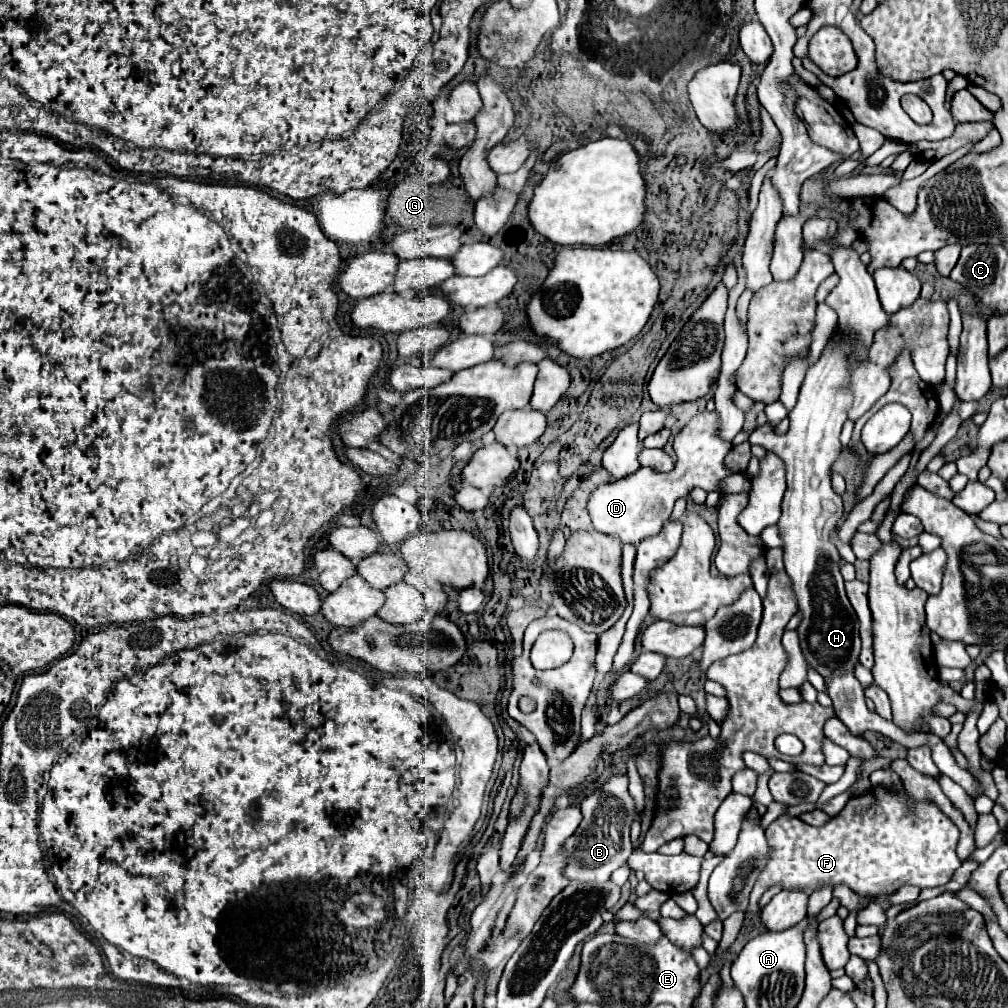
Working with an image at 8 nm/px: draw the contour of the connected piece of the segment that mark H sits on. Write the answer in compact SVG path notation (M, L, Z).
M827 344L821 358L803 380L797 406L789 412L791 426L787 434L777 436L775 432L765 432L765 426L759 426L749 436L751 444L767 448L785 462L789 486L777 528L783 540L785 572L791 578L791 590L801 612L801 624L797 628L799 644L807 664L823 678L853 672L861 654L859 618L845 596L843 576L839 572L841 556L831 542L831 532L837 530L843 518L843 500L831 488L831 466L841 454L839 434L847 420L847 408L853 402L847 390L849 354L851 344Z

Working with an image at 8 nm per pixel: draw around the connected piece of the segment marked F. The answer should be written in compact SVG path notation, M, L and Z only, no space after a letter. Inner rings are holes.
M871 788L853 796L847 806L825 826L809 826L799 818L779 816L765 830L769 840L769 864L761 870L749 896L749 908L757 908L763 892L773 884L801 888L811 894L821 884L847 884L861 896L895 892L905 884L919 888L945 886L961 866L955 846L957 826L935 806L915 804L907 794ZM905 802L913 806L907 810Z

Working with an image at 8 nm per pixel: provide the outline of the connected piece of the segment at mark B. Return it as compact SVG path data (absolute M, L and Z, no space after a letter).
M611 776L607 784L581 800L583 822L563 848L567 858L565 876L569 876L571 882L605 884L609 876L627 862L633 852L633 844L629 840L629 828L635 816L633 806L633 798L627 792L627 776Z

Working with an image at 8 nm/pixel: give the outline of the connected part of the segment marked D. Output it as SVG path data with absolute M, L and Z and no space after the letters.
M701 412L697 414L677 436L675 436L675 442L673 442L673 448L677 452L677 464L675 464L675 470L671 470L669 474L663 474L663 472L653 472L649 468L639 468L635 474L631 476L625 476L625 480L617 480L617 482L611 482L611 484L605 484L605 486L599 486L591 498L589 498L589 514L591 514L591 520L593 520L593 526L595 530L599 532L605 532L609 536L617 536L621 540L621 544L639 544L641 540L649 538L649 536L655 536L661 532L665 520L669 520L671 516L671 510L673 510L673 504L679 500L679 498L689 498L693 488L703 488L705 492L721 492L721 482L731 474L731 470L725 466L725 456L731 452L731 442L727 440L719 440L717 436L717 428L719 428L719 420L717 420L717 412Z

